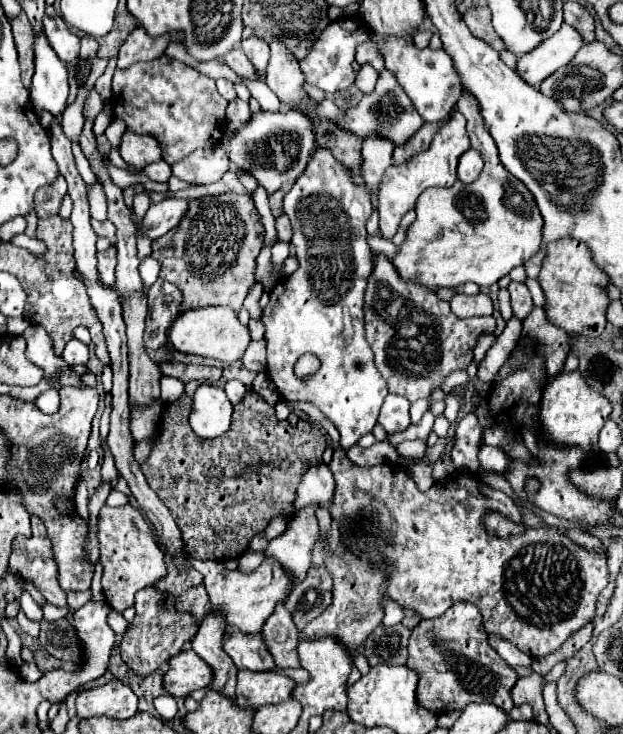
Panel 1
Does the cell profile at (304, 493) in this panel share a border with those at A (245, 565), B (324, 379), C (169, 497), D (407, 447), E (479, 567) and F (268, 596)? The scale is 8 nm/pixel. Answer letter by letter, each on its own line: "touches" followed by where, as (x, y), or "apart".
A: apart
B: apart
C: touches (299, 483)
D: apart
E: touches (334, 481)
F: apart

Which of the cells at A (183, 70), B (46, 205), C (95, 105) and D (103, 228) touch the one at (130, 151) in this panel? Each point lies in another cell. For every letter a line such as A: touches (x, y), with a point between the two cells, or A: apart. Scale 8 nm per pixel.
A: touches (149, 134)
B: apart
C: apart
D: apart

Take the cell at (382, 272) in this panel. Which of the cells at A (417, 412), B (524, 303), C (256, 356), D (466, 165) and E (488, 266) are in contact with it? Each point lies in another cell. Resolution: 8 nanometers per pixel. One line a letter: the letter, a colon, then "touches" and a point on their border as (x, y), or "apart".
A: touches (420, 398)
B: apart
C: apart
D: apart
E: touches (409, 279)

